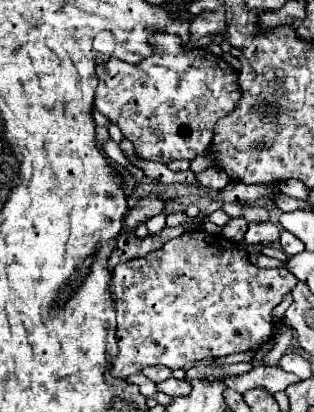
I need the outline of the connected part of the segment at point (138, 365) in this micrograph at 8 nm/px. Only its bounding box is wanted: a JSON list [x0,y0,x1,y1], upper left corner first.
[111,229,297,379]

